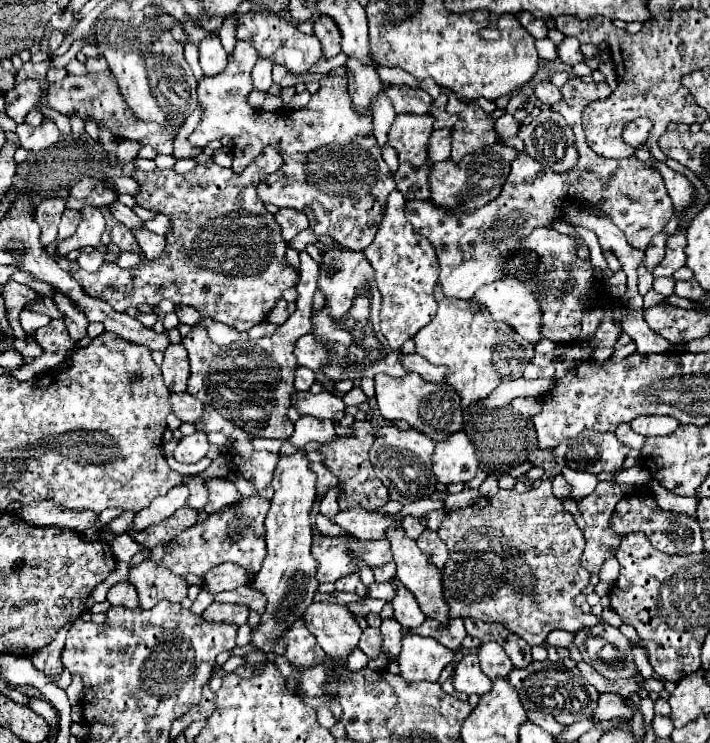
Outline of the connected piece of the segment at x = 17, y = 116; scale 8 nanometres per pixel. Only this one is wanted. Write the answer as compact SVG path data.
M23 81L17 83L11 91L5 93L5 113L11 117L17 125L25 123L25 117L33 105L41 101L41 87L45 87L39 81Z

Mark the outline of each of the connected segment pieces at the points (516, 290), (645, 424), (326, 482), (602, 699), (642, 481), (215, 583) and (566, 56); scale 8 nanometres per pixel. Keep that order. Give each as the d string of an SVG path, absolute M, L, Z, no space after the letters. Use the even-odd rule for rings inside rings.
M505 277L505 279L491 283L491 285L483 285L473 295L471 305L473 307L477 307L477 305L485 307L487 311L491 311L495 321L503 321L503 323L511 325L515 329L515 333L519 333L529 343L541 341L541 333L539 333L541 311L537 311L537 295L533 295L533 291L529 291L529 287L525 287L525 283L517 283L517 279Z
M647 415L647 417L637 417L631 423L633 431L643 435L643 437L651 437L651 435L669 435L679 427L679 421L673 417L665 417L665 415Z
M311 463L311 469L317 473L317 497L325 495L331 487L337 485L337 477L329 473L321 463Z
M613 693L599 695L599 707L593 711L595 721L609 721L615 717L631 717L631 715L633 713L631 713L631 709L627 709L623 699Z
M635 465L631 469L623 469L619 475L613 477L613 481L617 483L633 483L633 485L647 485L651 479L647 467L641 467L641 465Z
M225 563L221 567L213 567L213 571L209 571L209 575L205 575L203 579L205 579L203 589L211 591L211 593L219 593L225 589L237 589L243 585L251 585L253 573L247 567L237 567L235 563Z
M565 37L559 45L557 45L557 55L563 63L567 65L575 65L583 61L583 53L579 49L579 41L575 37Z

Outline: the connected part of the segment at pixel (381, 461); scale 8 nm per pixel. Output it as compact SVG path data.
M383 425L377 429L373 449L369 451L369 459L371 459L373 469L375 469L377 477L381 479L381 483L389 489L389 497L393 501L407 505L407 503L425 499L435 491L437 479L431 471L433 447L435 447L433 441L417 429L401 431L395 425Z

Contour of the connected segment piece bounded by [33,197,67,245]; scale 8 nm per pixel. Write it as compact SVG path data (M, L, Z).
M45 199L37 209L35 209L35 221L41 227L41 245L49 245L57 237L57 227L61 213L65 211L65 199Z

